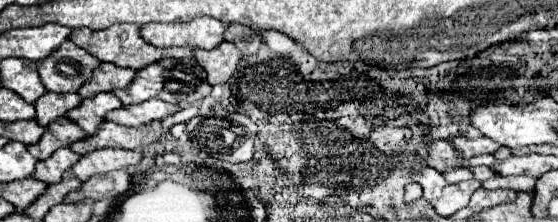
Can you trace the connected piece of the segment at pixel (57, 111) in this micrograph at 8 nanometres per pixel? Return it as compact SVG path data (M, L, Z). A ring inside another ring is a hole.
M45 92L41 98L37 98L35 106L35 120L39 126L47 126L55 118L63 116L67 110L75 108L81 102L79 94L57 94L57 92Z

